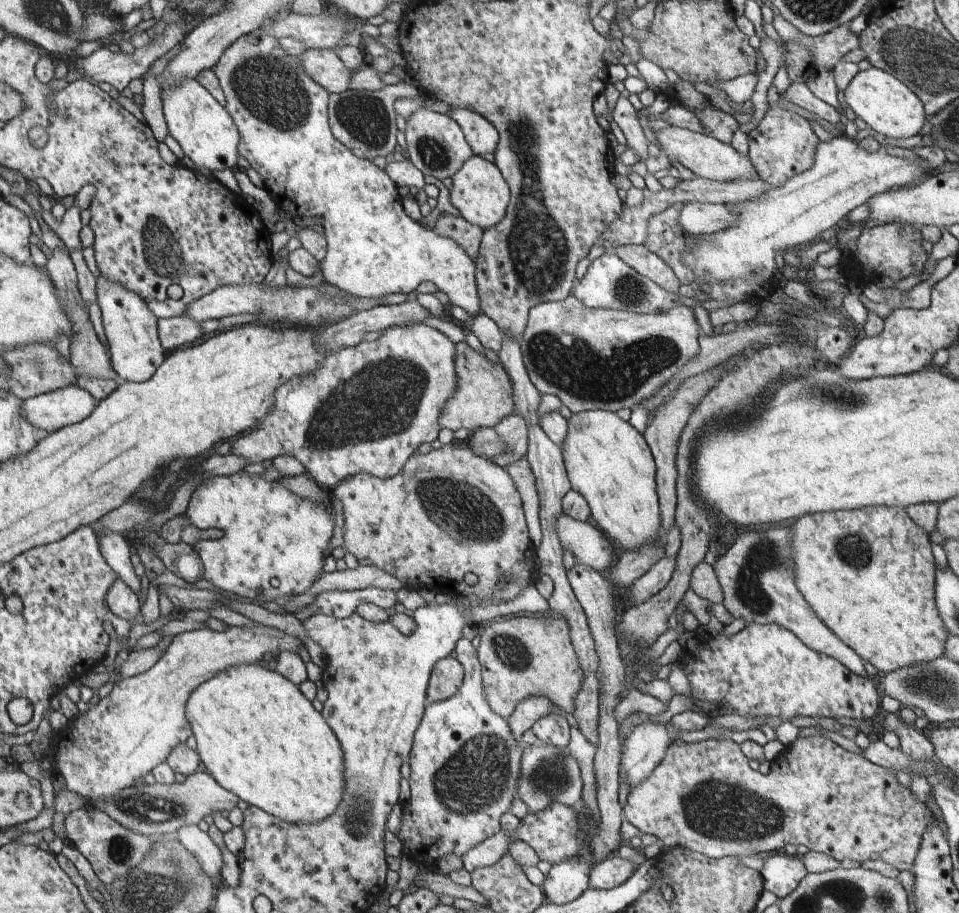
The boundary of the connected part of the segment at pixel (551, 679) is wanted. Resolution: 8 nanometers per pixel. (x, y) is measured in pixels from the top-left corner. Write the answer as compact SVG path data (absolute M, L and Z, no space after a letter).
M551 613L506 616L492 621L480 637L477 657L481 661L486 700L494 712L508 719L517 705L530 696L544 696L564 712L574 712L574 698L581 692L585 672L566 620Z

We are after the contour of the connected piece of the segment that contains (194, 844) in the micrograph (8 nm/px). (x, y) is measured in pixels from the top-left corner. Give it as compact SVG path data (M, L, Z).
M190 825L179 828L175 837L184 845L184 848L189 848L189 851L198 857L198 862L202 864L202 868L205 868L206 876L221 888L224 884L222 878L224 862L221 849L209 833L200 830L198 825Z

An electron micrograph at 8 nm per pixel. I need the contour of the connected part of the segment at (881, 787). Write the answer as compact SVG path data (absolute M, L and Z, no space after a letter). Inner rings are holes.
M807 733L802 737L798 737L795 740L795 744L785 747L772 762L770 762L770 772L764 776L760 772L754 772L750 766L748 766L748 758L740 752L740 746L732 739L708 739L699 742L686 742L680 740L671 741L666 754L659 762L658 766L654 768L652 774L636 784L634 788L629 790L626 806L624 806L624 816L626 820L643 832L643 834L654 834L658 840L665 844L667 847L688 848L692 852L699 852L704 856L711 859L718 860L725 856L752 856L752 854L763 854L766 850L767 854L774 853L774 850L782 850L784 848L784 832L786 832L786 844L792 844L797 846L798 844L804 844L806 848L809 848L812 852L824 853L832 856L836 860L842 862L844 858L850 858L850 860L856 860L863 863L866 861L882 860L890 866L894 866L896 870L912 871L914 868L914 858L918 854L920 844L922 842L922 834L926 830L926 826L932 822L933 813L930 808L926 808L922 802L918 802L912 794L910 788L903 786L898 782L898 778L894 775L892 769L881 767L880 765L870 762L863 756L854 754L842 749L838 744L834 743L831 739L826 738L820 733Z

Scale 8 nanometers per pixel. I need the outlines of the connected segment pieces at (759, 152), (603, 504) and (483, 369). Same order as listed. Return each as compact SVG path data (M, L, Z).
M780 107L768 109L757 127L748 131L748 157L758 176L772 188L784 186L790 178L810 170L814 166L814 154L820 140L810 121L794 111Z
M602 409L572 413L567 425L568 434L561 448L571 489L578 491L588 501L592 518L598 528L616 549L621 548L626 552L638 550L646 544L656 544L658 530L661 528L661 505L656 494L657 466L654 466L651 448L643 434L616 412Z
M466 341L457 345L457 356L454 364L457 364L457 392L454 392L452 399L446 402L446 407L442 408L441 428L458 430L466 428L470 432L475 432L480 427L495 427L502 419L514 413L513 388L510 384L510 377L506 374L506 369L502 368L502 363L491 362L486 355L472 350Z

